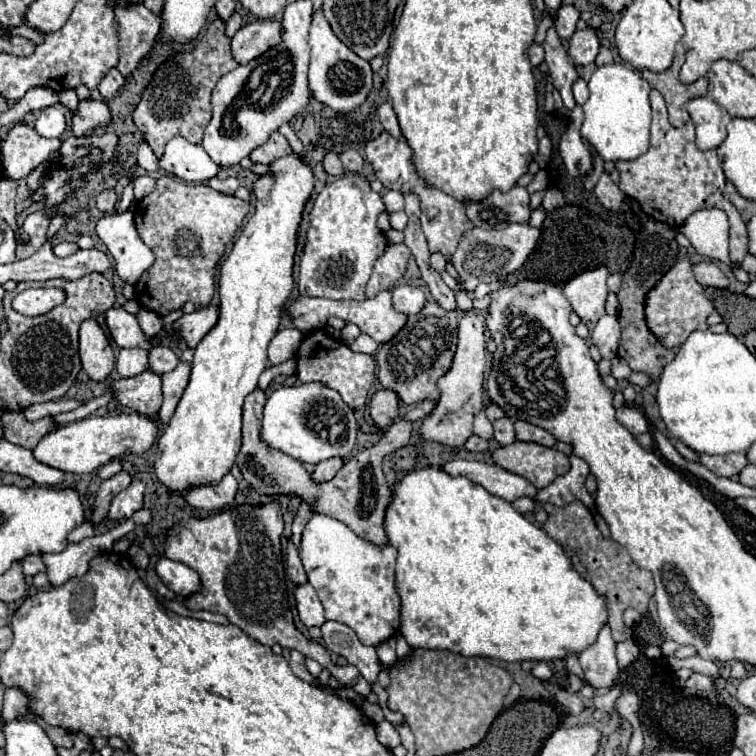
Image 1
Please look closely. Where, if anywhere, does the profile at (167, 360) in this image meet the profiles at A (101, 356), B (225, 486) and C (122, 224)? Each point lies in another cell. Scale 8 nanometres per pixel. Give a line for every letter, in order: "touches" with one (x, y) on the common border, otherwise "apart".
A: apart
B: apart
C: apart

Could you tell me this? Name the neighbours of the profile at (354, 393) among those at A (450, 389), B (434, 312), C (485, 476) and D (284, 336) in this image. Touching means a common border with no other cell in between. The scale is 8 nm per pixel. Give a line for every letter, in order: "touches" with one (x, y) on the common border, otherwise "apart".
A: apart
B: touches (375, 365)
C: apart
D: touches (299, 347)

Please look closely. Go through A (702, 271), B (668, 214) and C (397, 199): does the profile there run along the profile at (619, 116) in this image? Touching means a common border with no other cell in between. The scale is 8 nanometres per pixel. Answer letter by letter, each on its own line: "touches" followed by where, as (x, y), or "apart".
A: apart
B: touches (649, 136)
C: apart

